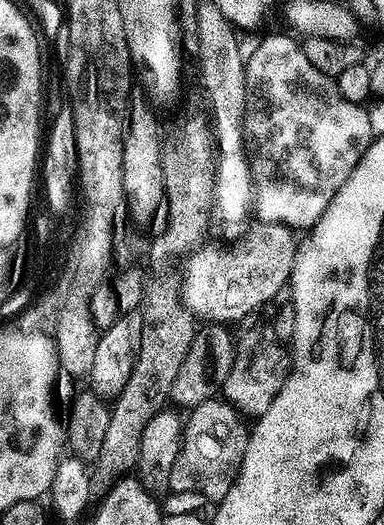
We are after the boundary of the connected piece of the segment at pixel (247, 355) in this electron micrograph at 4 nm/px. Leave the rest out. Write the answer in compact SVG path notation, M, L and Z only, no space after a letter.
M274 325L255 326L238 336L234 343L234 358L227 379L222 384L221 394L244 415L258 416L264 414L277 400L285 380L293 370L293 358L288 347L279 341Z

